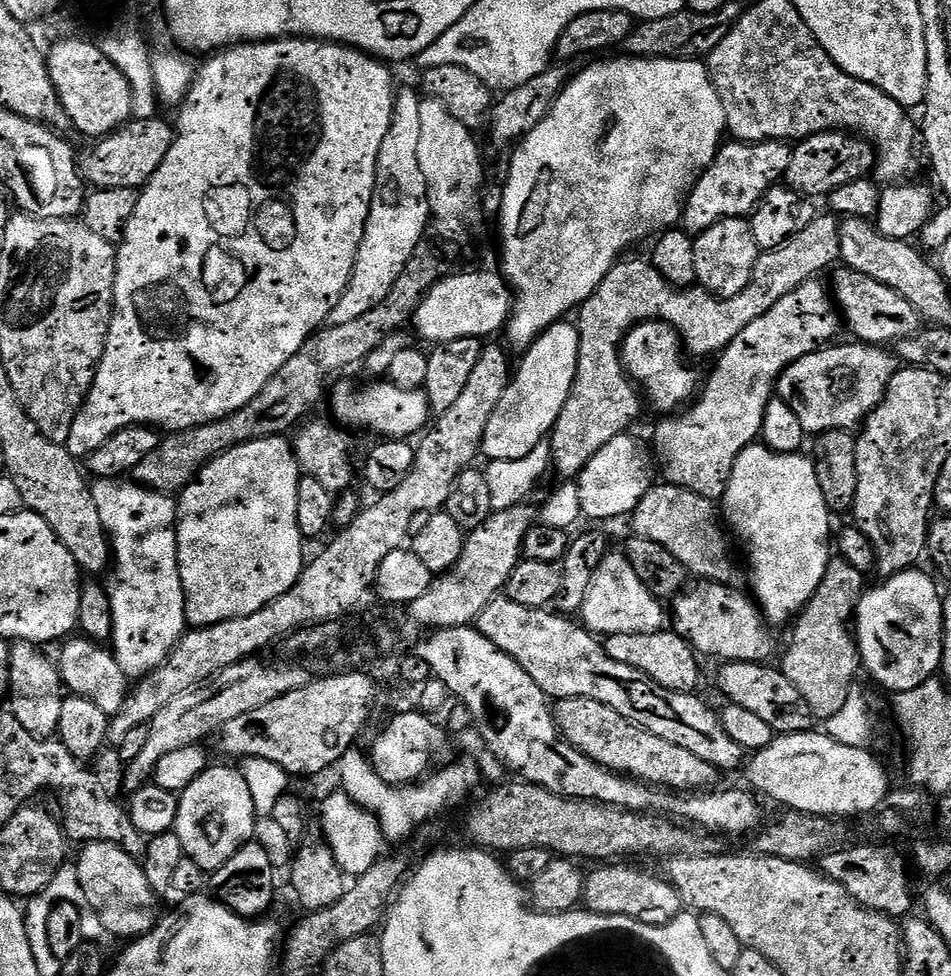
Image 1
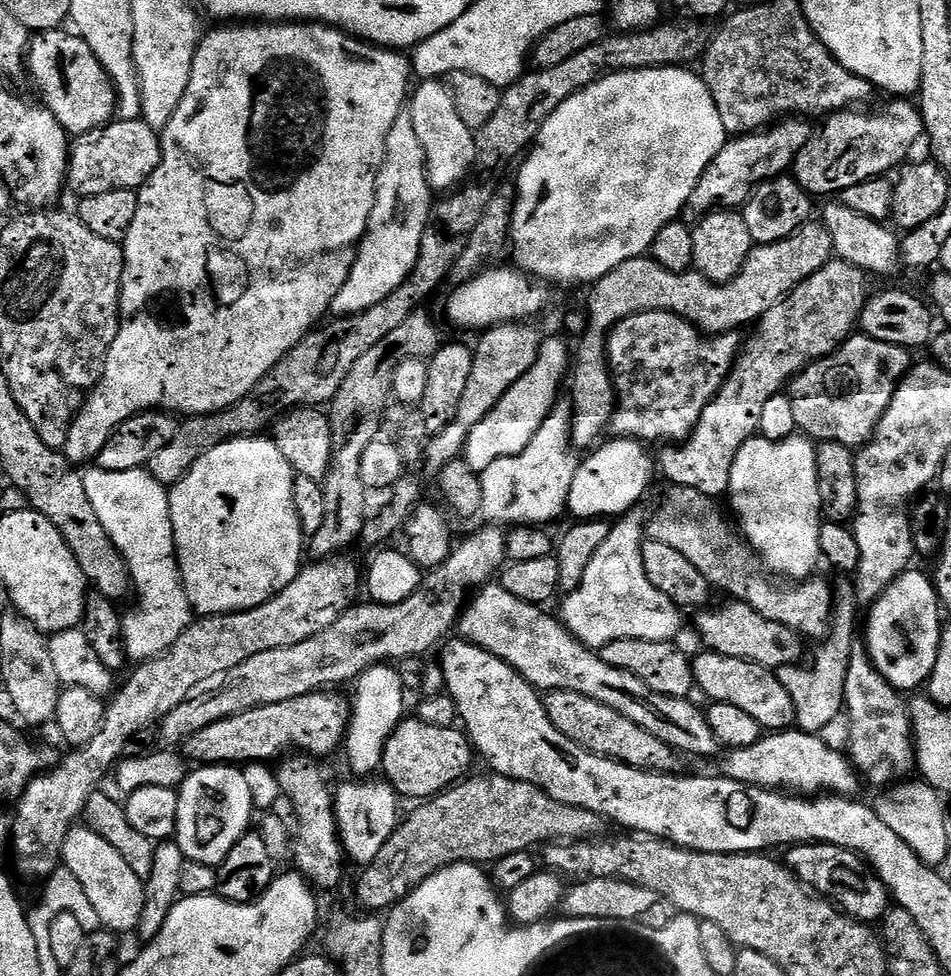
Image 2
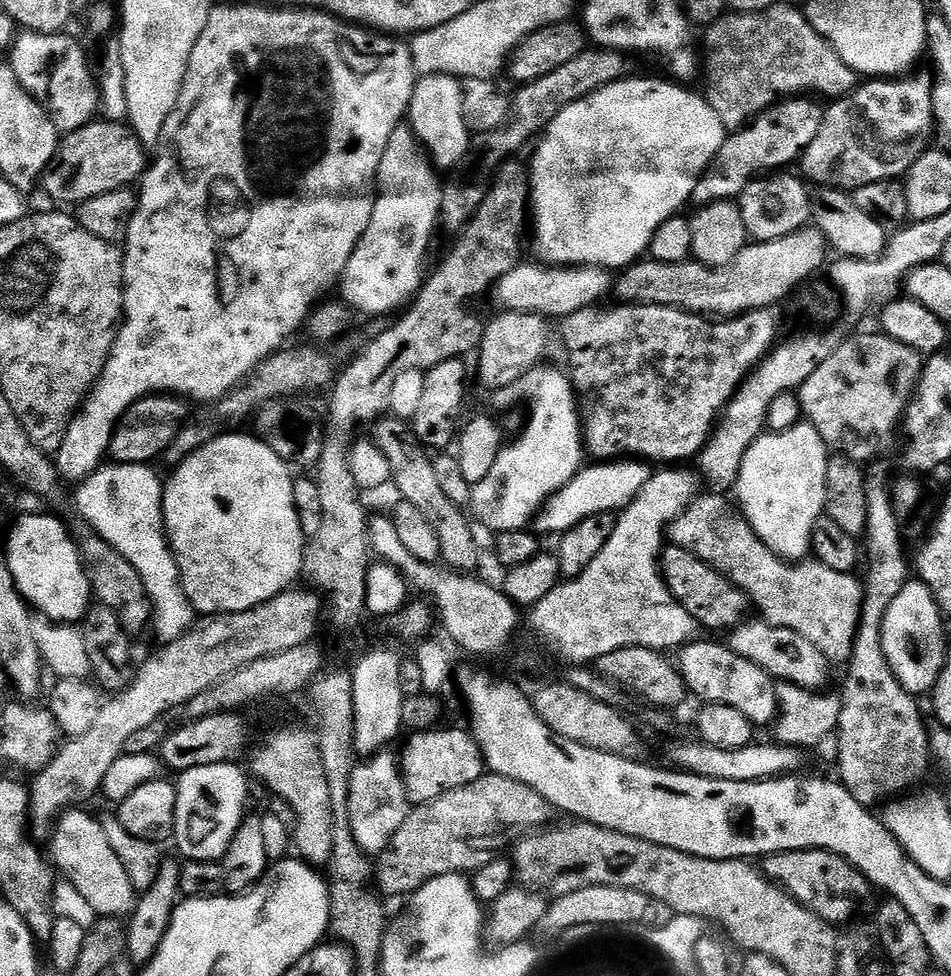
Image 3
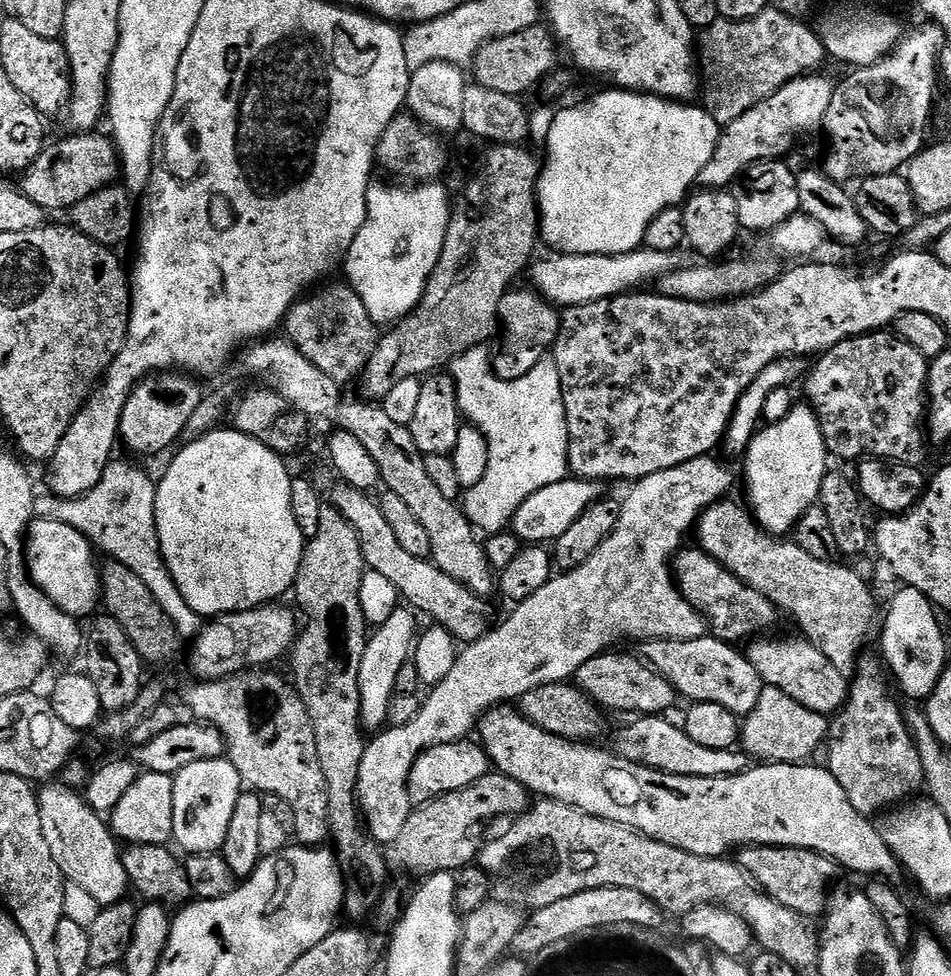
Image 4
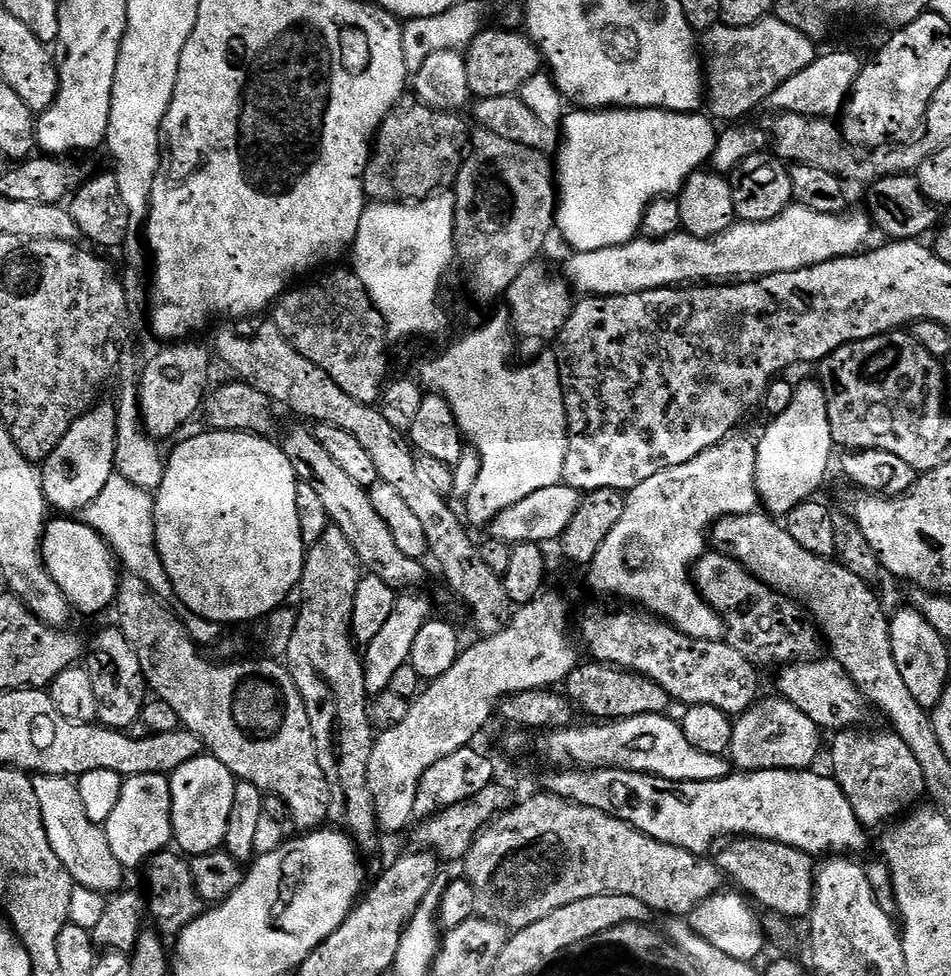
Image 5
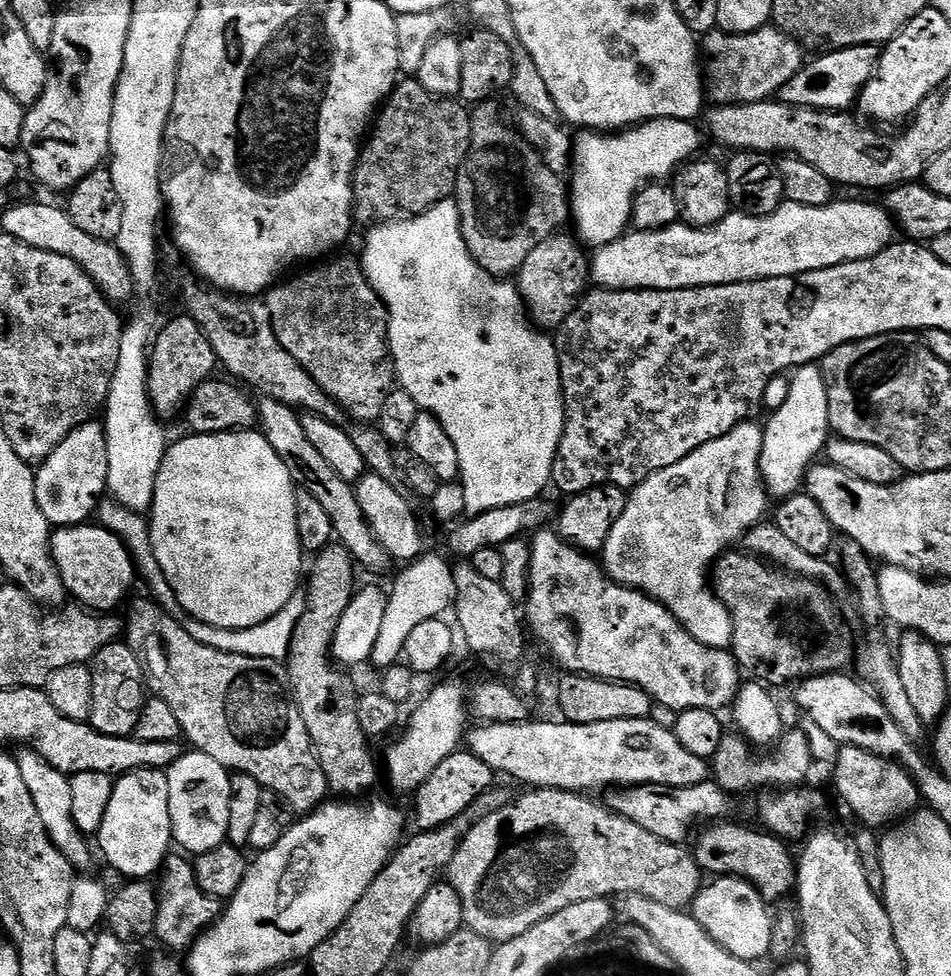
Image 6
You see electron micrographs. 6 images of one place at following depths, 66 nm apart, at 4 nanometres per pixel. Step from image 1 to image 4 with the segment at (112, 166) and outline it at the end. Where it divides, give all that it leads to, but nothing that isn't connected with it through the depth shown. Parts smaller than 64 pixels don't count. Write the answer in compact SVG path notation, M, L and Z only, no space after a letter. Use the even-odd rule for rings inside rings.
M89 130L71 134L72 136L58 141L57 144L49 143L38 159L19 177L20 191L26 198L30 198L30 202L34 202L38 207L44 209L45 213L52 214L52 212L67 213L75 204L82 202L82 198L90 198L90 194L115 185L122 172L120 154L115 143L107 135L99 136L98 133L99 131Z

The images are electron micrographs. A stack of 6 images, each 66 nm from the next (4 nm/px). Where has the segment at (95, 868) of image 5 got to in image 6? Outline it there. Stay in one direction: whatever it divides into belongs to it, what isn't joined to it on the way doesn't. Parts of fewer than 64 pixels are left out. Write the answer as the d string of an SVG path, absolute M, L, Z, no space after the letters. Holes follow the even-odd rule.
M20 750L14 759L18 770L22 770L22 782L26 782L26 790L30 790L30 798L34 798L34 806L38 806L38 818L42 818L50 834L55 848L71 862L73 869L80 872L89 871L92 864L92 852L87 840L77 828L74 820L73 799L71 798L71 782L63 772L54 770L50 762L31 750Z

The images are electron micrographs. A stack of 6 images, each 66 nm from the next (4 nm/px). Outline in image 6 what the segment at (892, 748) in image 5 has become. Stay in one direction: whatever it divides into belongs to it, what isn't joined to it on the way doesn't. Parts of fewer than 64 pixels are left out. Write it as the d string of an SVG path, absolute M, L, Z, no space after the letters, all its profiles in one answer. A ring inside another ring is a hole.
M844 746L839 749L834 770L836 788L861 825L866 820L886 820L891 826L905 816L912 815L921 803L920 791L914 778L907 768L893 757Z

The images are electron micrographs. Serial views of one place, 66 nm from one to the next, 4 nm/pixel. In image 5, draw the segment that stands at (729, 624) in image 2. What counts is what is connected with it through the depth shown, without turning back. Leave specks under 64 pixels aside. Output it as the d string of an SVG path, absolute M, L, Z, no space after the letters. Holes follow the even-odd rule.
M831 658L801 660L783 665L779 672L780 677L776 680L775 691L783 699L798 706L798 710L802 710L802 714L806 714L806 718L813 720L820 729L843 730L865 723L863 720L868 716L870 705L860 693L860 687L850 678L850 674L846 674L846 670L837 660Z

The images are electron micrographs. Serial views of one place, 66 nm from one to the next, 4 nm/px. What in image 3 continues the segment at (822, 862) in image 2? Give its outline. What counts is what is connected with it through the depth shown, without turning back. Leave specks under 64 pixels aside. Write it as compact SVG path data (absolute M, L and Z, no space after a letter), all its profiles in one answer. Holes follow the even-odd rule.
M803 848L793 852L776 852L773 856L765 856L762 860L762 871L768 879L779 884L785 892L795 898L801 906L810 909L833 926L841 926L852 916L855 908L860 908L874 895L870 881L854 867L849 860L838 854L828 852L824 848Z

